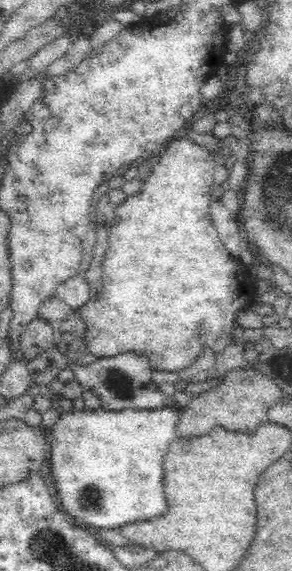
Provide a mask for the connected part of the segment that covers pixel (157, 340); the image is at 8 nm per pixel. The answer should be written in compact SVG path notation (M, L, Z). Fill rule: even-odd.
M173 137L166 142L165 152L162 153L159 161L155 163L155 166L151 169L149 175L147 175L141 189L133 195L126 196L125 201L117 207L117 211L115 211L117 213L117 219L115 219L115 223L109 228L109 247L107 247L107 253L105 253L103 263L101 263L101 287L99 287L97 295L89 297L88 301L79 308L87 328L83 339L91 355L94 355L98 359L113 359L117 355L131 354L144 359L149 372L163 376L167 372L179 372L193 365L203 344L209 344L213 348L213 351L217 353L231 343L231 327L236 322L237 313L249 308L255 296L252 283L248 277L247 267L237 262L233 258L233 255L227 252L227 249L219 241L219 237L217 237L217 231L213 229L213 225L205 217L209 213L207 201L209 201L209 195L212 195L211 188L217 185L213 178L215 167L216 161L208 149L201 147L198 143L188 140L185 137ZM197 326L203 326L207 330L205 339L200 339L196 335Z

